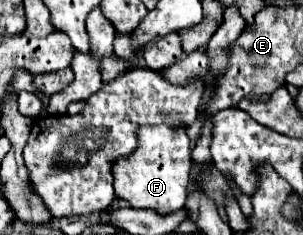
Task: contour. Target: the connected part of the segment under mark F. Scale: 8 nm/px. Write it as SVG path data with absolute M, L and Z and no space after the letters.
M168 125L138 127L138 147L120 159L112 161L114 193L134 209L152 209L158 215L170 215L184 209L186 187L190 181L190 139L184 129Z

